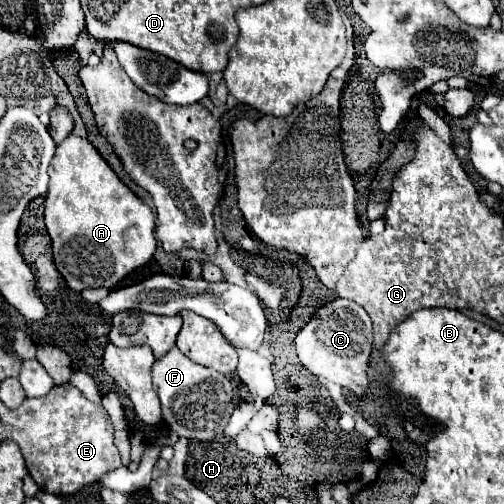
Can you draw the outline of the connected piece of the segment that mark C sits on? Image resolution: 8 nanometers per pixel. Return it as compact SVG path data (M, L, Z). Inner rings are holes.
M336 298L318 308L310 322L296 334L296 350L302 366L312 374L344 386L356 396L368 394L366 364L372 352L372 320L360 304Z

